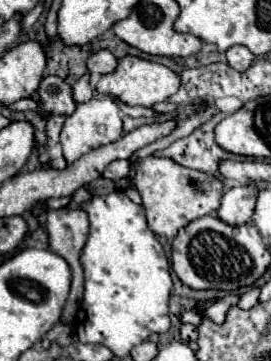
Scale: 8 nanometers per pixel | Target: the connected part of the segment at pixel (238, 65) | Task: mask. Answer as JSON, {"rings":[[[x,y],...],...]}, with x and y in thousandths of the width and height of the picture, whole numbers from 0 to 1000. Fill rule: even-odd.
{"rings":[[[897,125],[852,130],[852,141],[838,141],[830,152],[838,152],[845,180],[852,180],[867,197],[904,197],[904,191],[941,169],[941,152],[934,152],[926,141],[911,141],[911,130],[897,130]]]}

